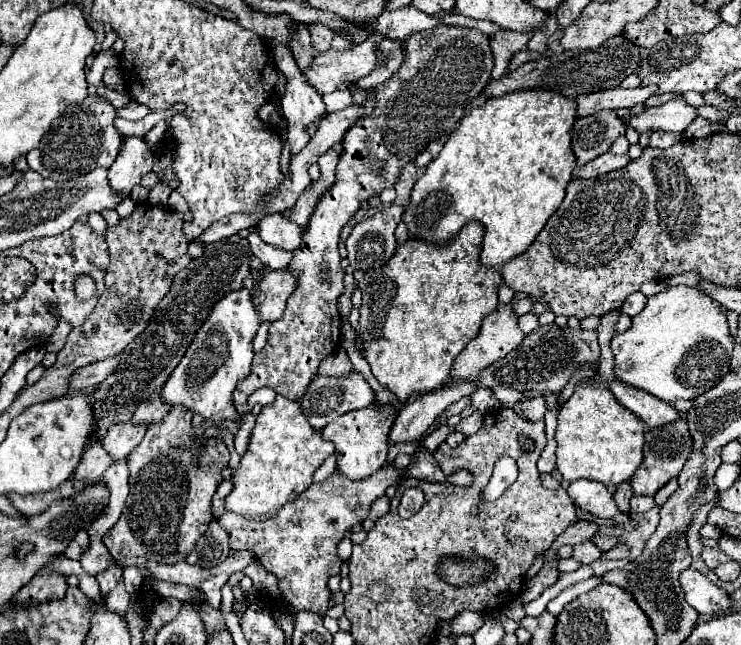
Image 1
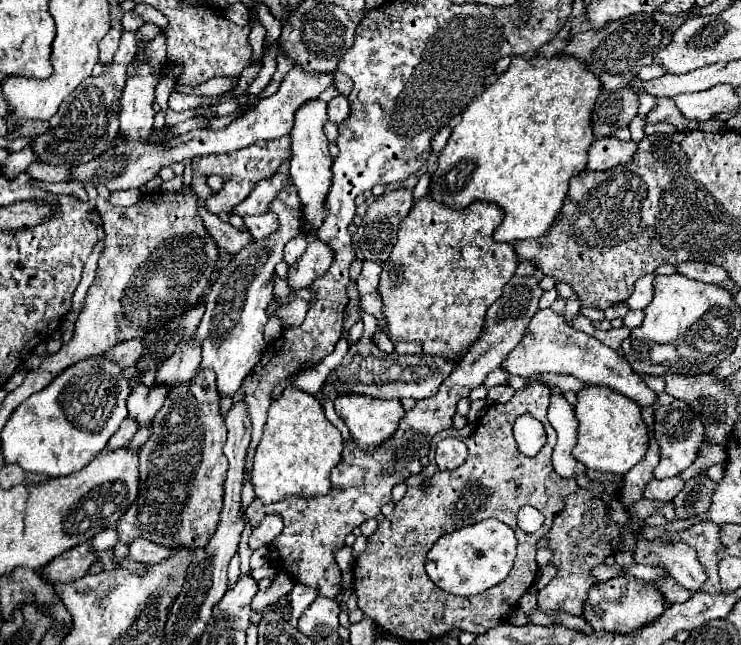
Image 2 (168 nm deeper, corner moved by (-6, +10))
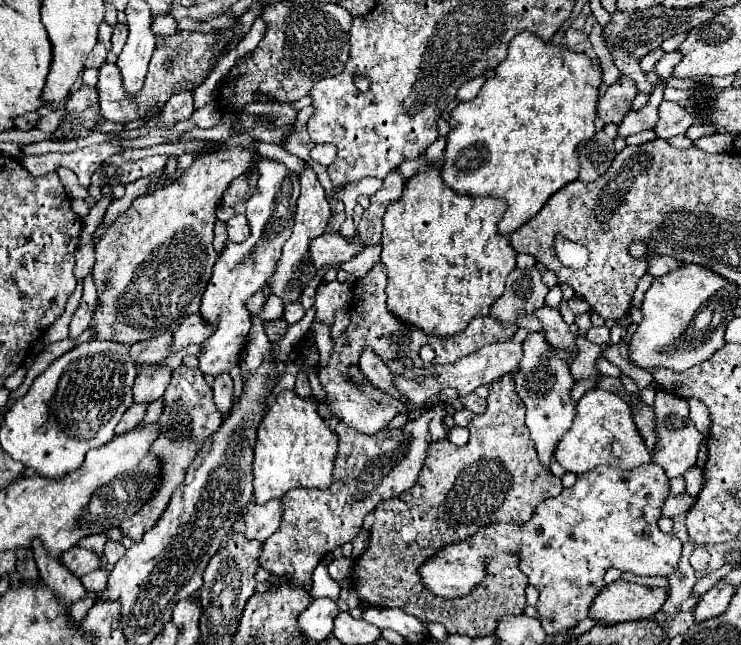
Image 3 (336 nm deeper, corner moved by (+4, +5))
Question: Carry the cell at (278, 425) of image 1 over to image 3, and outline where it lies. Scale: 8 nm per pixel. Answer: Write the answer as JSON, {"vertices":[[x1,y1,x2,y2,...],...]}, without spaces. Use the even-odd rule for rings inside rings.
{"vertices":[[282,391,270,405,254,447,254,499,266,503,278,499,294,487,326,489,332,485,332,469,338,451,338,435,334,435,324,419,316,413,314,399,302,399,294,391]]}

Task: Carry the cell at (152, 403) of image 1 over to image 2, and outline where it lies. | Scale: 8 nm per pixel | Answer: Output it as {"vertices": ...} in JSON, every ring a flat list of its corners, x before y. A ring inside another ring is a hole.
{"vertices":[[180,342,174,350,174,354,158,368,156,372,156,386,176,386,186,384,196,374,196,368,200,364,200,346,190,342]]}

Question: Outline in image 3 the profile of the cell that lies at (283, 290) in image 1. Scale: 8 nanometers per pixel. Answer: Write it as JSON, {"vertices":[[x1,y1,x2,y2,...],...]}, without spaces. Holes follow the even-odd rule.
{"vertices":[[326,231,324,235,320,235,318,239,312,241,310,257,312,257,316,269,320,269,324,265,346,263,352,257,356,257,362,249,364,249,364,245,362,245,362,241,358,241,358,237,346,239,340,233]]}

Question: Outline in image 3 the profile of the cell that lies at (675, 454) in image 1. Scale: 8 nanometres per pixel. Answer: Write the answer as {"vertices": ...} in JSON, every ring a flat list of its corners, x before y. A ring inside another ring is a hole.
{"vertices":[[656,391,654,413,656,413,656,425,658,425,660,441,656,443,656,449,652,451,652,461,656,465,662,465,670,479,672,477,680,477,696,463,698,445,700,445,700,441,704,437,702,437,702,433,694,427,694,423,688,417,688,401,686,399,674,397,674,395,666,393,666,391]]}

